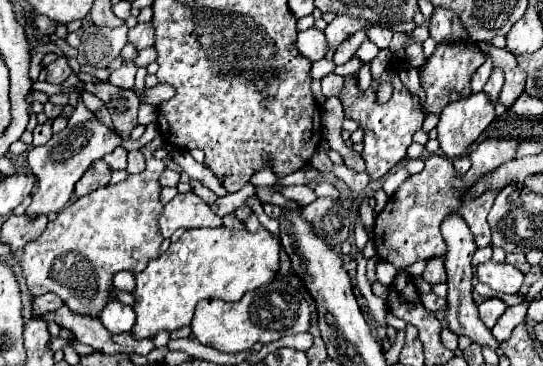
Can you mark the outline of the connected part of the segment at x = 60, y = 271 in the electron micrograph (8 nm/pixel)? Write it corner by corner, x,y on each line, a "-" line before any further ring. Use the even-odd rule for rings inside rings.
157,136
153,142
145,144
141,148
147,168
141,174
127,176
127,180
113,184
113,186
103,186
93,190
91,194
75,200
67,208
63,208
55,220
50,221
45,228
45,232
33,240
31,244
25,246
25,252
21,256
21,270
23,278
29,286
29,292
33,296
41,296
45,292
55,292
59,298
65,300
65,304
79,314
95,314
95,310
101,312
105,302
109,300
109,290
111,290
111,278
119,270
129,270
134,274
145,270
149,260
159,256
159,246
163,242
163,236
157,226
157,216
161,212
161,202
159,202
159,176
161,170
165,170
163,160
157,160
153,152
157,148
163,148
163,138

